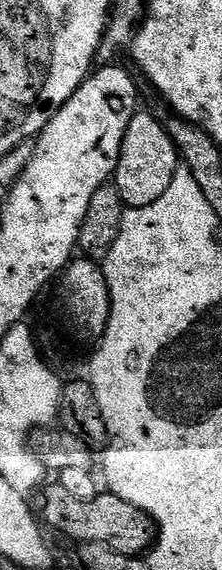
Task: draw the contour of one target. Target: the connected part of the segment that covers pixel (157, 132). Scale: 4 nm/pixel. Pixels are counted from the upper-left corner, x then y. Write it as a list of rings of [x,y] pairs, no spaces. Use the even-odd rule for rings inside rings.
[[[135,112],[132,123],[128,123],[128,131],[124,135],[122,150],[118,156],[118,167],[114,170],[112,183],[118,188],[123,206],[131,209],[148,207],[148,203],[156,203],[164,191],[168,191],[168,183],[180,168],[178,148],[170,137],[169,128],[161,125],[150,113]]]

